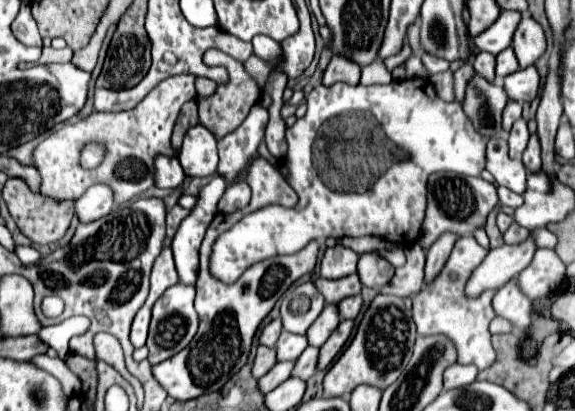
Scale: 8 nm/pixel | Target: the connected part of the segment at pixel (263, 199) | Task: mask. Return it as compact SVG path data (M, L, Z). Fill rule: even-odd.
M259 157L247 175L247 183L253 191L251 203L243 211L235 211L235 223L253 211L259 211L267 205L281 205L281 207L295 207L297 193L289 183L279 175L279 171L263 157Z

